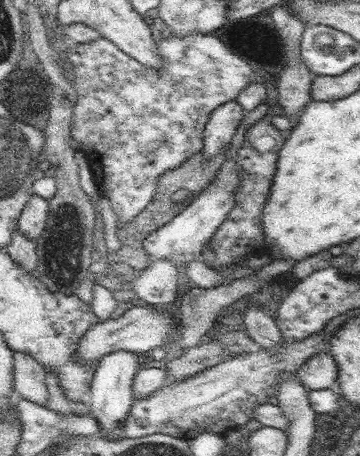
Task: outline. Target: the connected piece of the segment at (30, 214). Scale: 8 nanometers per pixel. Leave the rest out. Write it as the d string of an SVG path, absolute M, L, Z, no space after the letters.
M31 194L29 202L21 210L19 216L19 227L25 237L37 241L41 232L45 230L49 215L49 203L39 195Z

